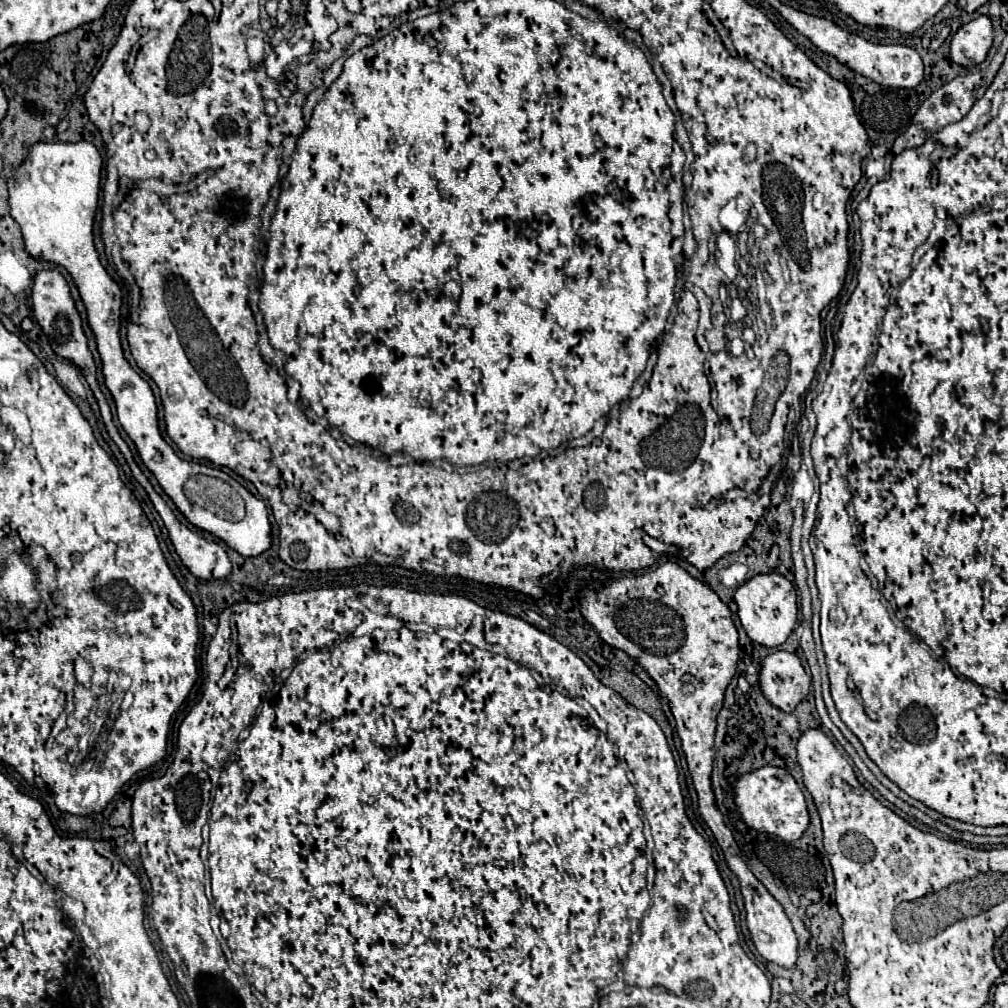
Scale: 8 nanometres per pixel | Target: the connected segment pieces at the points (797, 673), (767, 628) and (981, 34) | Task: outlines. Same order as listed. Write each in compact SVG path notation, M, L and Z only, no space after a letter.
M773 652L761 666L761 688L765 698L791 712L809 694L811 676L801 666L801 660L791 652Z
M761 574L753 576L735 592L737 614L747 632L747 636L767 648L781 646L797 624L797 594L793 584L779 574Z
M979 16L963 24L951 40L951 60L959 66L981 64L993 44L993 26L989 16Z

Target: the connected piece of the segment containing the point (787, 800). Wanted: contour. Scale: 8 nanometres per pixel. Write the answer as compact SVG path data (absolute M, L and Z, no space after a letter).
M763 766L759 770L753 770L745 776L741 776L735 782L733 790L735 790L735 804L747 826L751 826L759 832L775 834L775 836L783 838L785 842L799 840L803 836L803 832L807 830L809 812L805 806L805 798L803 798L801 788L797 786L795 778L787 770L775 768L775 766Z

